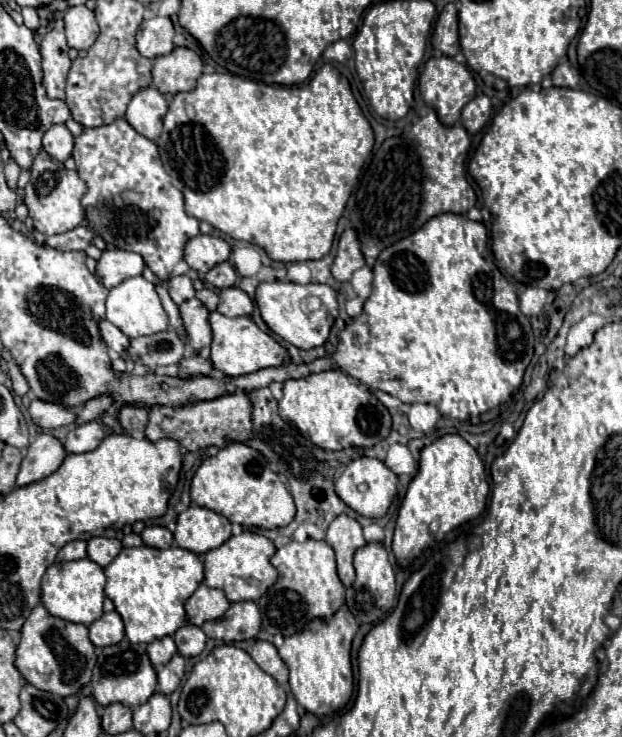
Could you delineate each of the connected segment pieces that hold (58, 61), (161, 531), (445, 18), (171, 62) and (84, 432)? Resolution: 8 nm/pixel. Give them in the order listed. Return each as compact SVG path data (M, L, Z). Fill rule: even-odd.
M63 20L53 24L53 28L43 36L39 48L43 56L43 86L47 96L65 100L65 78L71 68L71 60L67 56L69 46L63 32Z
M147 526L141 532L143 544L153 546L153 548L169 548L173 546L173 534L165 526Z
M447 4L443 12L439 14L433 36L431 36L431 44L433 48L441 50L449 58L461 52L459 36L457 36L457 6L455 4Z
M175 48L153 60L153 86L161 94L177 94L193 90L203 72L201 58L189 48Z
M87 422L83 426L71 428L63 446L67 452L83 454L83 452L95 450L103 438L105 438L105 432L101 430L101 426L97 422Z

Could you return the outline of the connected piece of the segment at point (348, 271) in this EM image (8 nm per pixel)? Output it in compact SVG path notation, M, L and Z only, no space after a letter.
M347 228L341 238L339 238L339 246L337 246L337 256L333 260L331 272L335 276L335 280L339 282L347 282L351 280L353 272L365 266L365 258L361 254L361 246L357 240L357 234L353 228Z

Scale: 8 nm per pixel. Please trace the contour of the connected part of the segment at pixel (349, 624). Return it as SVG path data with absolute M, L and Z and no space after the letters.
M341 606L335 616L325 622L325 620L313 620L305 626L305 630L301 634L293 634L289 638L285 638L283 646L279 648L279 656L285 662L287 670L289 670L289 688L291 694L295 696L297 704L301 704L307 712L315 714L315 716L329 716L333 712L339 712L351 698L353 694L353 668L351 668L351 642L353 636L357 634L357 622L353 618L353 614L349 612L347 606Z

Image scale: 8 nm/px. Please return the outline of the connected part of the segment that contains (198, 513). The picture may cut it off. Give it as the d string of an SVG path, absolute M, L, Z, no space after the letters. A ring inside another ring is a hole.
M189 506L177 516L175 542L177 546L193 554L205 554L209 550L215 550L229 538L231 522L209 508Z

